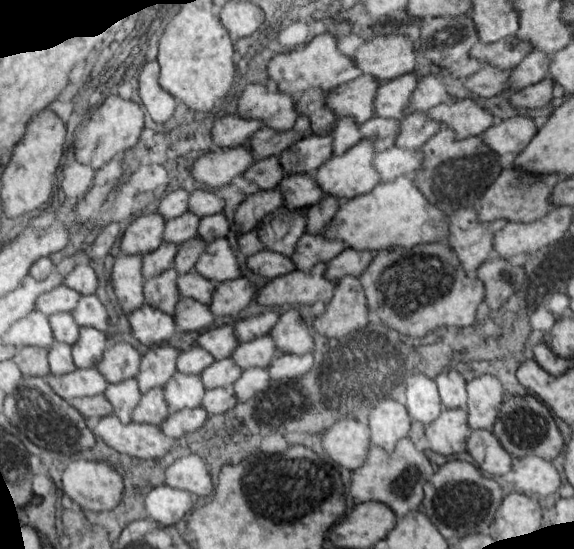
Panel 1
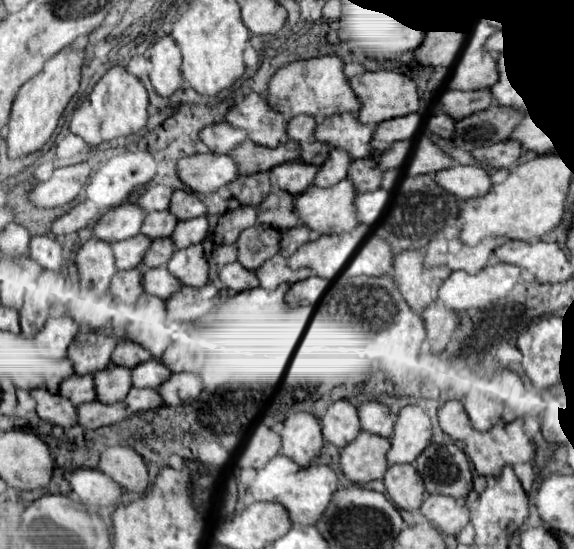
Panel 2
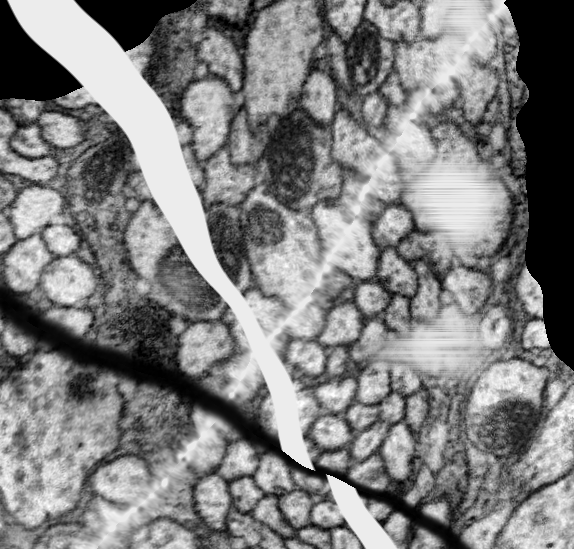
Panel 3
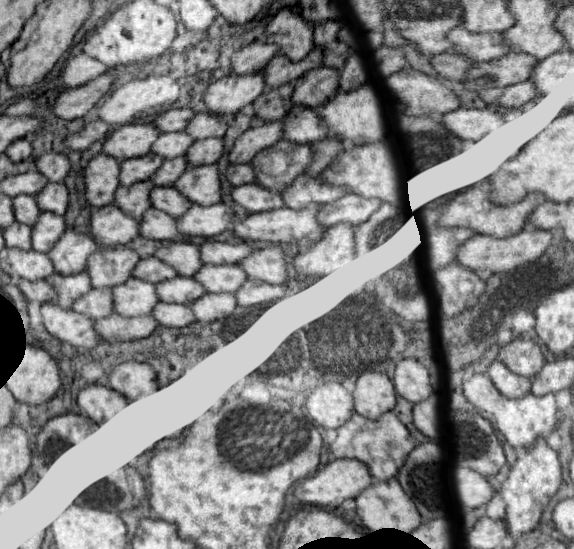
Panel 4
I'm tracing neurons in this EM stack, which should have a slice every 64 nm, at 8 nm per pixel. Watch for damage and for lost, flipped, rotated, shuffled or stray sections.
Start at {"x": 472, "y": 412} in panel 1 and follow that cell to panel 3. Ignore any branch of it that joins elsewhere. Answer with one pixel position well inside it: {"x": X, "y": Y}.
{"x": 33, "y": 207}

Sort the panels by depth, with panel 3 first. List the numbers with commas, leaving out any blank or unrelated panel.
3, 2, 4, 1

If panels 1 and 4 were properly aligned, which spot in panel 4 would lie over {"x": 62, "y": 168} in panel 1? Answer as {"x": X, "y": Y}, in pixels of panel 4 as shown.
{"x": 69, "y": 57}

